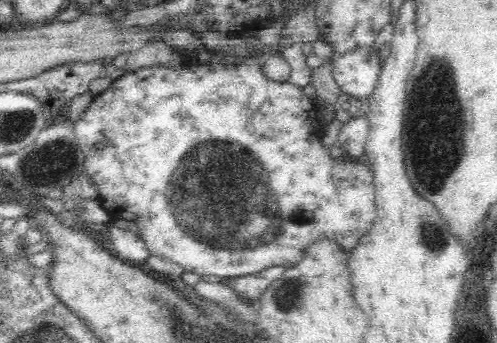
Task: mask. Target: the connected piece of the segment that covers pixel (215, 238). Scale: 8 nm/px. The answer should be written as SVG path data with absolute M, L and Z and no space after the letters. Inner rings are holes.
M256 31L232 32L233 48L236 50L214 52L208 64L192 60L192 62L182 62L174 68L150 66L150 68L137 68L132 72L121 71L119 78L113 80L106 91L93 96L79 120L74 122L77 145L85 154L86 174L98 186L98 199L110 214L110 218L123 218L136 223L139 237L145 242L150 254L169 258L172 262L180 264L185 272L194 272L200 276L220 276L228 279L256 274L270 267L288 268L295 265L302 258L305 248L318 239L332 239L349 252L358 244L361 236L370 230L376 218L374 177L367 163L363 159L352 161L345 157L336 159L328 156L329 149L322 146L322 139L318 138L323 135L323 127L319 124L317 116L318 103L311 96L305 95L303 88L294 83L276 82L265 78L262 73L262 62L265 58L260 54L264 46L258 46L258 48L237 46L235 36L246 40L250 33L251 36L256 36ZM204 142L206 142L206 148L198 148ZM182 162L184 162L184 172L174 172L180 168Z

